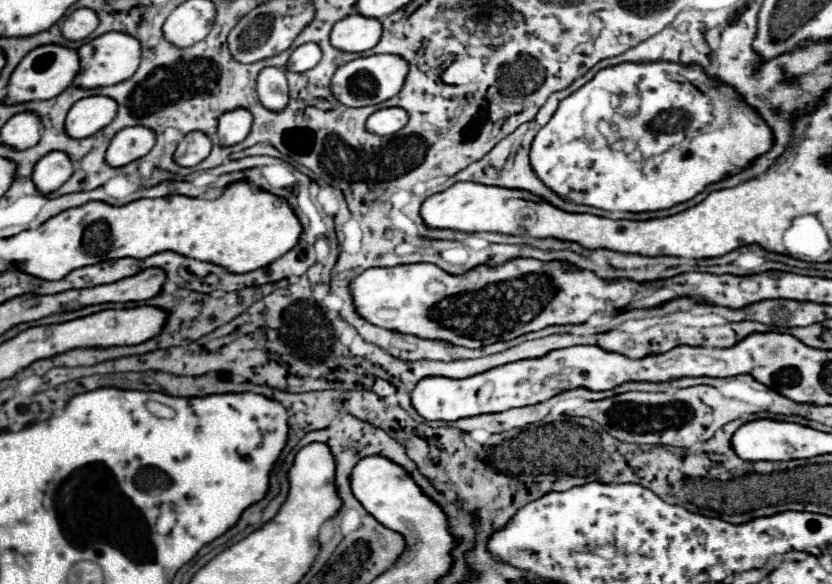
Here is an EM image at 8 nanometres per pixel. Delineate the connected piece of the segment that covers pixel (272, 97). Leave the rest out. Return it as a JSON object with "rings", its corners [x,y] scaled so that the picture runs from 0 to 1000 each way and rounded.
{"rings":[[[317,115],[310,125],[308,152],[315,180],[327,190],[337,190],[346,176],[346,142],[341,118],[337,115]]]}

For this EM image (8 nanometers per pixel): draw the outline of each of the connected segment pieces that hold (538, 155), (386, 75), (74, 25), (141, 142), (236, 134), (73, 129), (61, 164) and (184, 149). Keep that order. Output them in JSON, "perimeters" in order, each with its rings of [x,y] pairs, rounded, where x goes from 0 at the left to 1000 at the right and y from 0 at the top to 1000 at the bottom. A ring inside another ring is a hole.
{"perimeters":[[[[808,104],[745,108],[721,118],[712,139],[680,166],[666,200],[647,224],[637,259],[642,296],[683,344],[712,351],[728,361],[791,361],[827,344],[853,313],[901,286],[930,248],[930,228],[916,197],[894,176],[894,166],[877,146],[853,132],[841,111]],[[865,156],[875,156],[875,197],[863,197],[858,173]],[[750,159],[750,170],[743,166]],[[750,238],[752,248],[738,248]]],[[[447,94],[425,101],[411,115],[399,132],[399,159],[401,166],[418,180],[418,183],[438,183],[438,180],[454,180],[476,159],[481,159],[490,128],[490,104],[481,94]]],[[[99,12],[79,29],[79,36],[75,39],[75,57],[84,70],[96,70],[96,67],[106,63],[118,46],[118,39],[120,39],[118,26],[111,15]]],[[[161,214],[151,217],[139,228],[135,238],[130,259],[127,259],[127,276],[135,286],[147,286],[156,276],[163,276],[173,269],[188,245],[188,228],[180,217]]],[[[293,183],[272,190],[264,197],[264,214],[262,214],[262,235],[267,248],[281,248],[288,245],[303,221],[303,197]]],[[[108,163],[87,180],[79,200],[79,228],[89,238],[108,235],[127,217],[142,193],[142,176],[127,163]]],[[[63,259],[55,269],[50,269],[41,286],[41,313],[48,330],[60,330],[70,324],[75,313],[79,313],[89,296],[89,279],[82,262],[77,259]]],[[[231,224],[216,241],[216,248],[209,262],[209,272],[219,286],[233,286],[240,276],[245,276],[252,265],[252,259],[255,259],[252,235],[243,224]]]]}

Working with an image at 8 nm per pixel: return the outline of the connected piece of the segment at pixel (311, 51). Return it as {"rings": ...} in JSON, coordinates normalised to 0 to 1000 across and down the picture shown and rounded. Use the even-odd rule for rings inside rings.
{"rings":[[[365,74],[365,77],[361,77],[361,80],[356,80],[351,87],[349,104],[346,104],[344,115],[349,122],[363,125],[363,122],[375,118],[385,104],[385,98],[387,98],[387,87],[385,87],[385,80],[380,74]]]}

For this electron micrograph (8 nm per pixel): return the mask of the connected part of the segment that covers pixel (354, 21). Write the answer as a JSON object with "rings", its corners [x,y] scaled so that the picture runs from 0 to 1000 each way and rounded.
{"rings":[[[421,22],[409,33],[397,57],[397,74],[409,87],[442,87],[459,63],[459,39],[450,29],[438,29],[433,22]]]}

